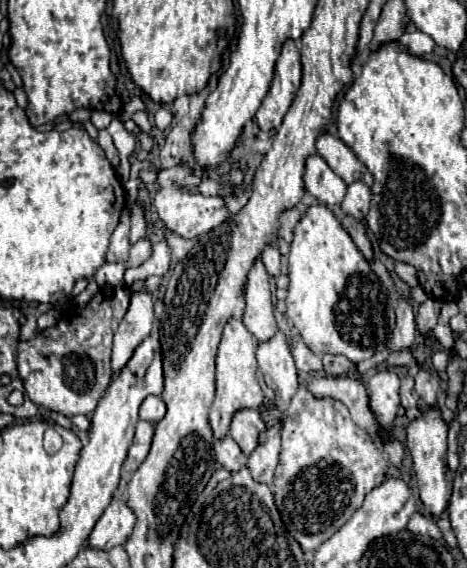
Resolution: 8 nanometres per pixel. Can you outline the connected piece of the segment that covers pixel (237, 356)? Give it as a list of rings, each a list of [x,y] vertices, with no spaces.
[[[231,319],[225,325],[225,333],[219,345],[217,353],[217,395],[209,413],[209,423],[213,429],[215,439],[223,439],[229,435],[229,425],[235,417],[237,411],[241,409],[259,409],[265,401],[265,395],[257,383],[257,361],[255,361],[255,349],[257,345],[253,343],[255,339],[251,333],[247,333],[245,325],[237,319]]]

